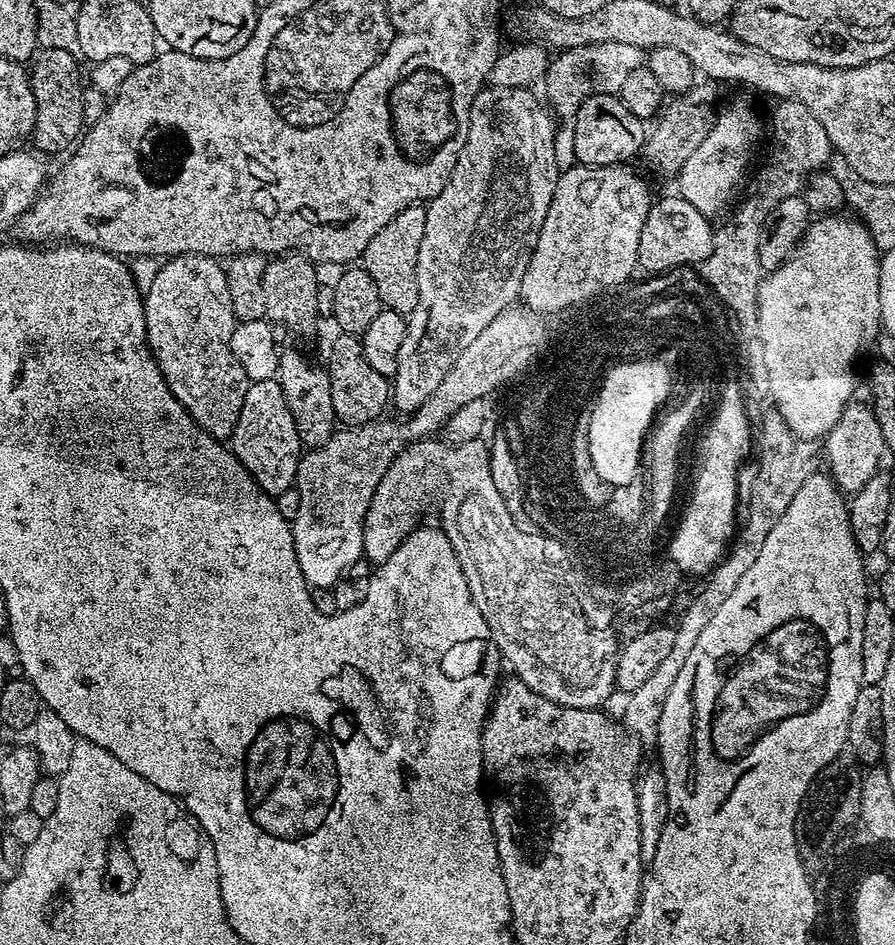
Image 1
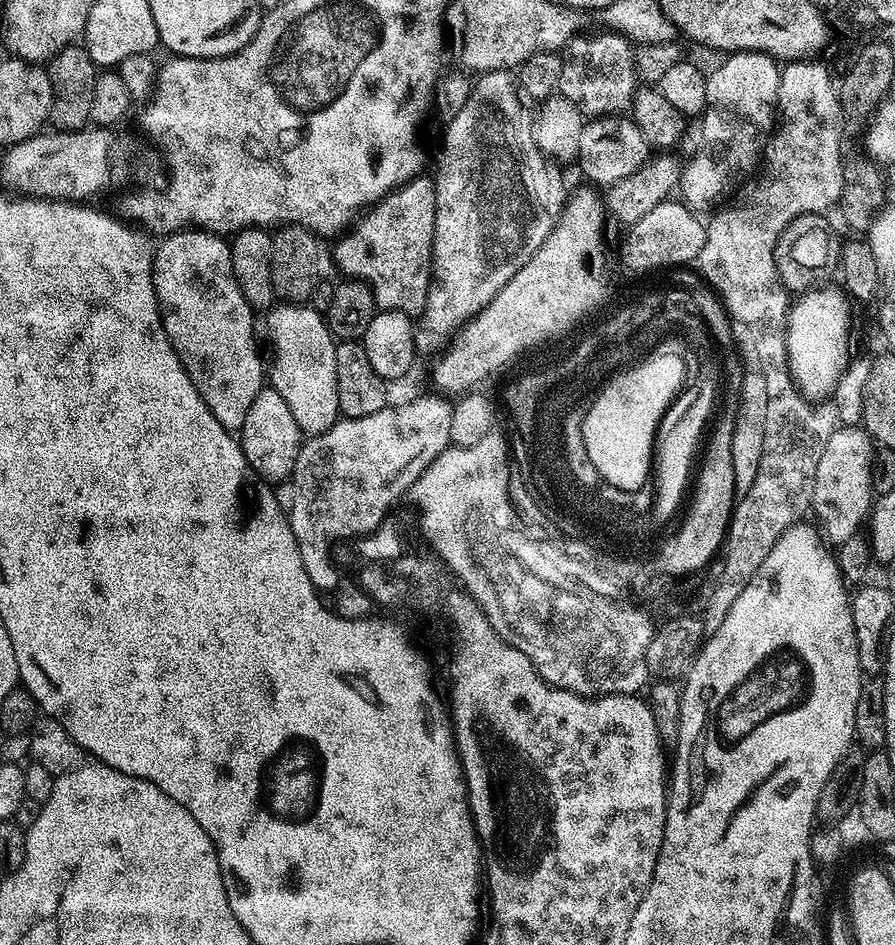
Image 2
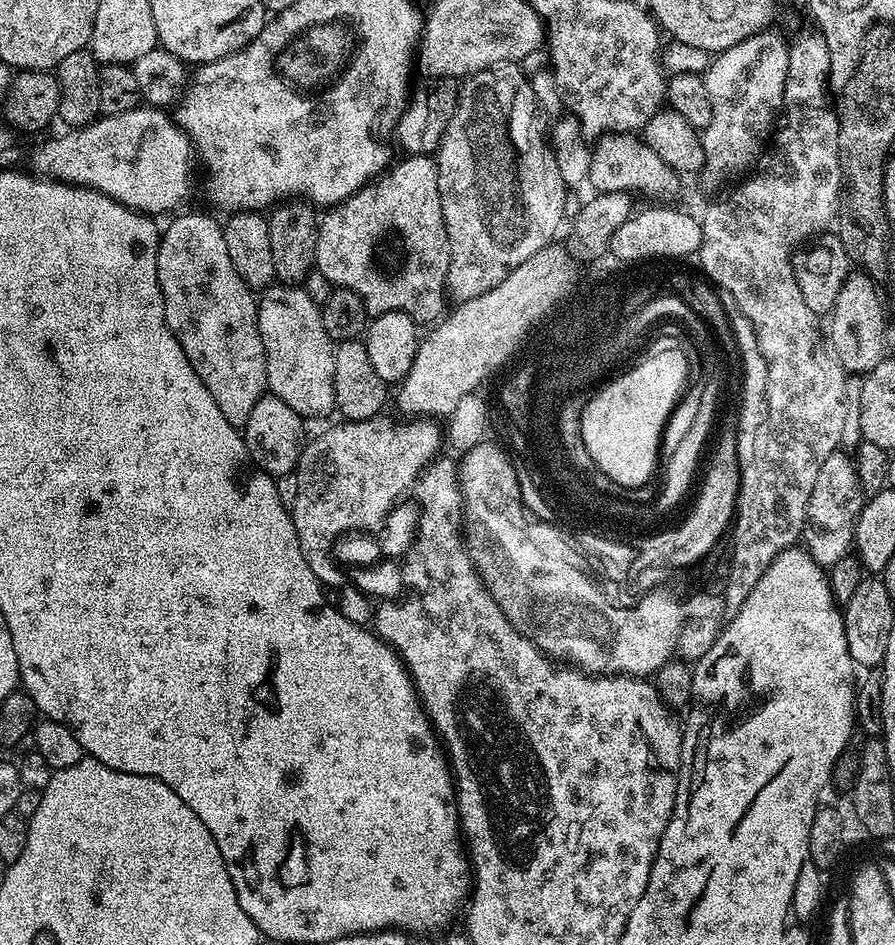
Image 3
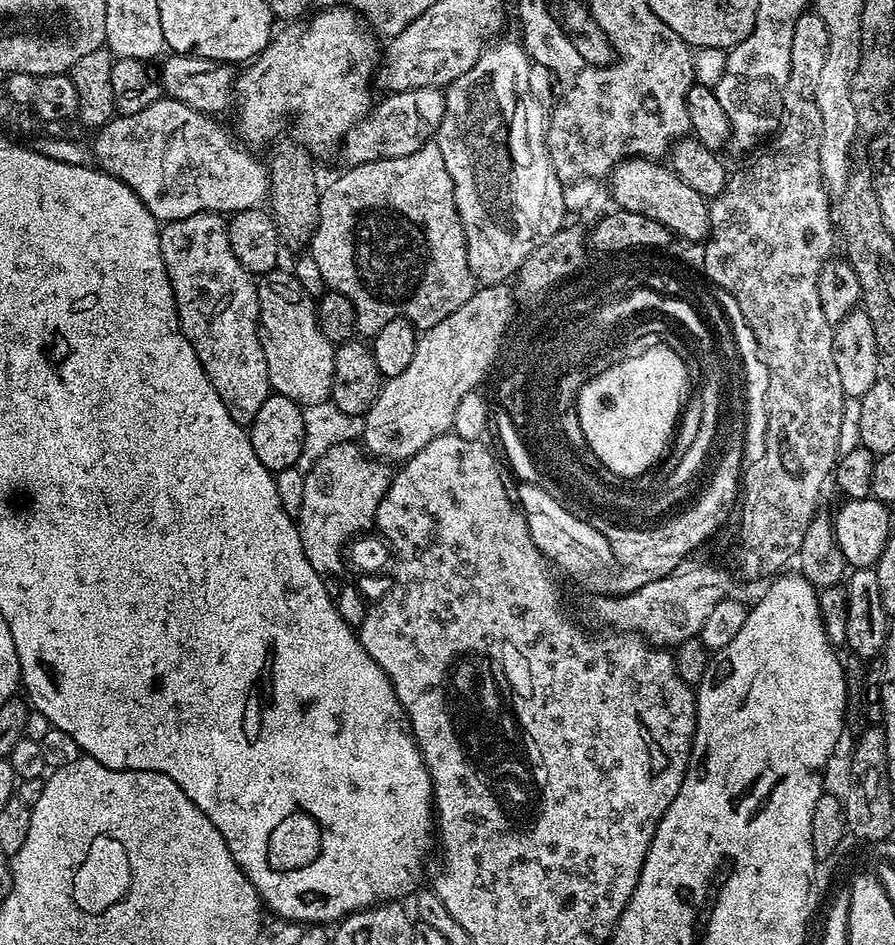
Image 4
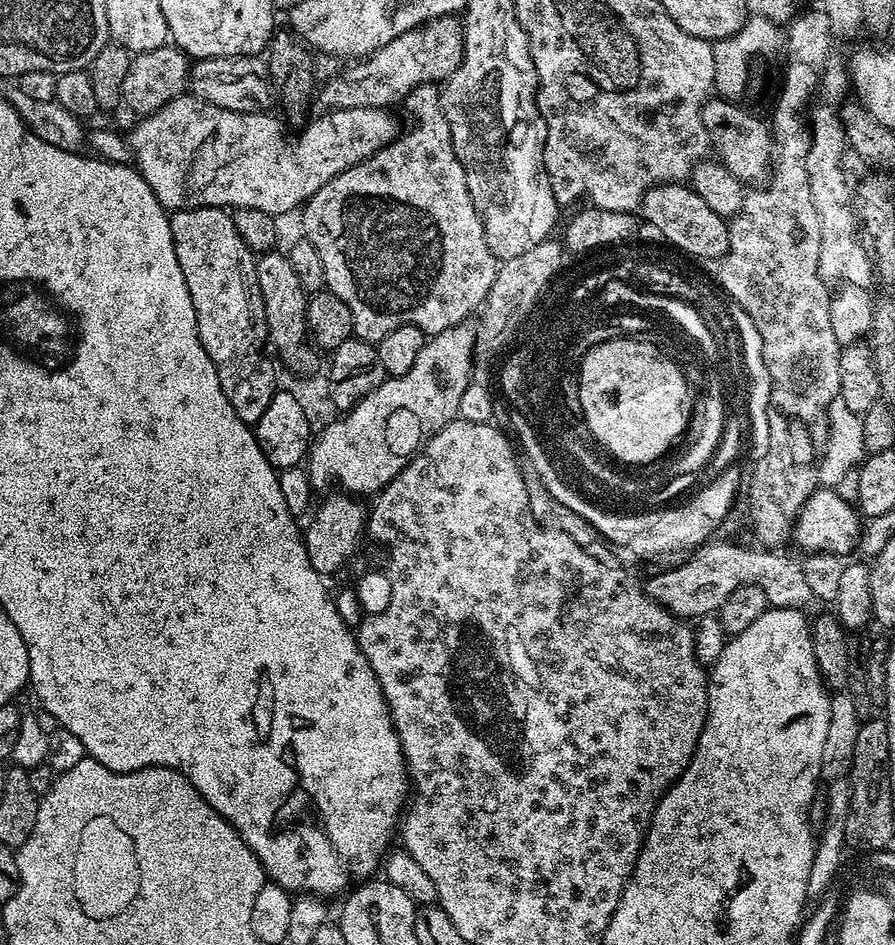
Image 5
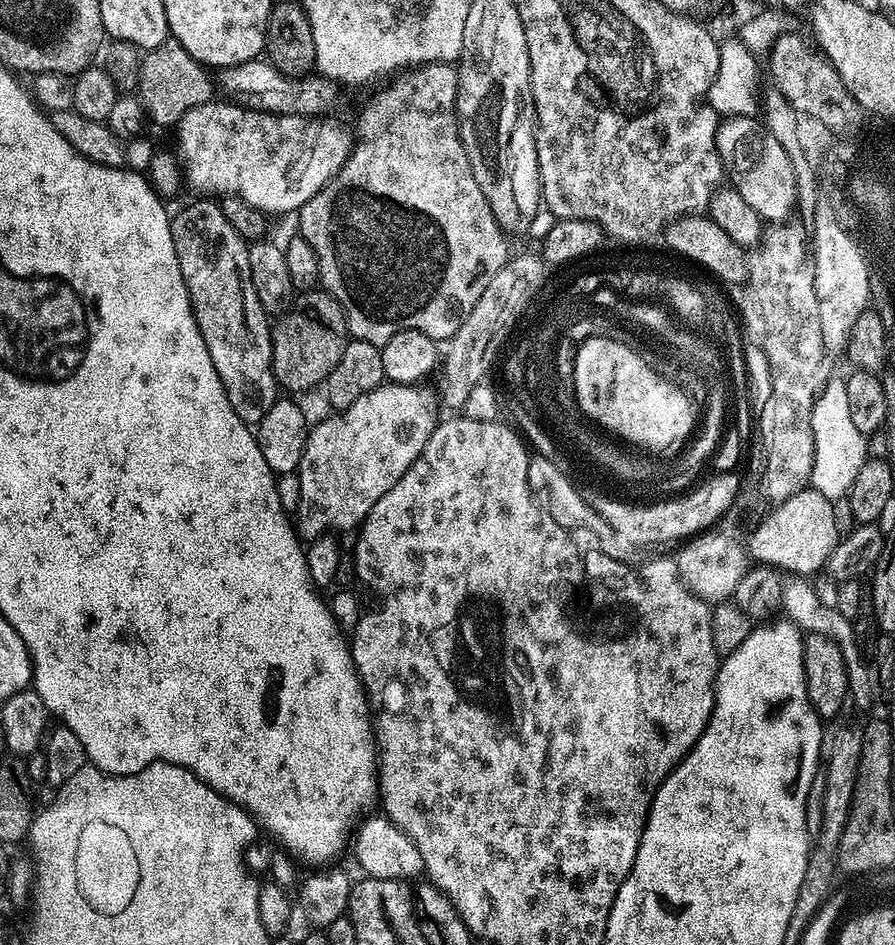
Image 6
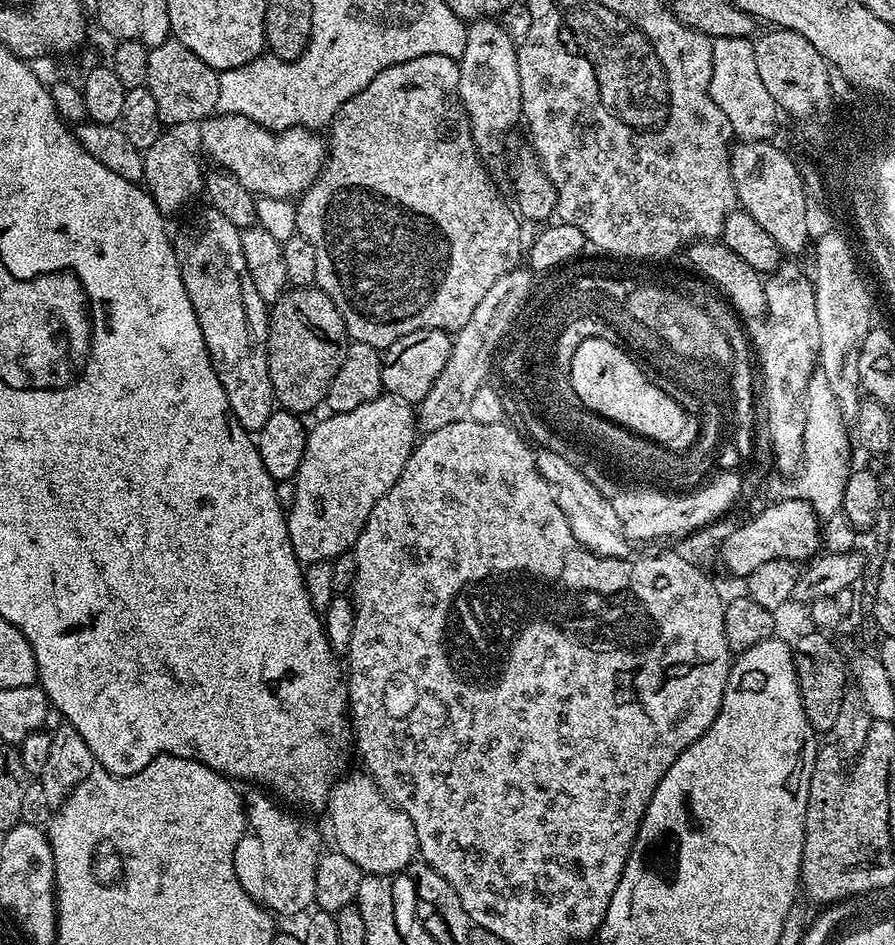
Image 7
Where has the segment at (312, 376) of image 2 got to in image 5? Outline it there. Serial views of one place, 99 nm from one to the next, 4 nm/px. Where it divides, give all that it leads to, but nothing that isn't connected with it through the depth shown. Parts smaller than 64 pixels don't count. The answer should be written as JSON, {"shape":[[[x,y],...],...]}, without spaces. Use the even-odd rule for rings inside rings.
{"shape":[[[280,250],[263,253],[256,262],[256,281],[264,299],[264,320],[268,323],[267,343],[280,351],[282,359],[292,364],[306,363],[313,352],[306,322],[309,293],[294,272],[288,255],[283,251],[280,253]]]}

